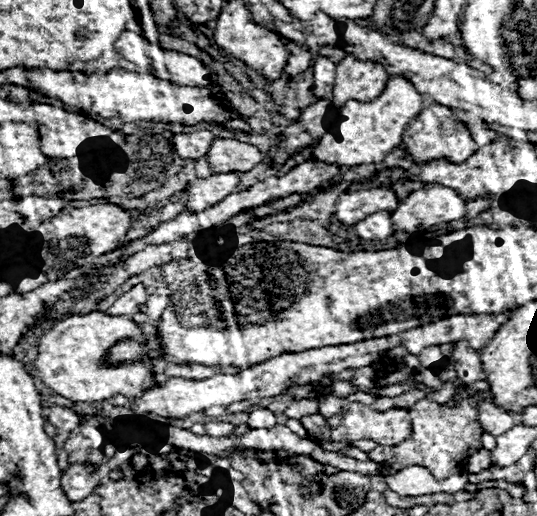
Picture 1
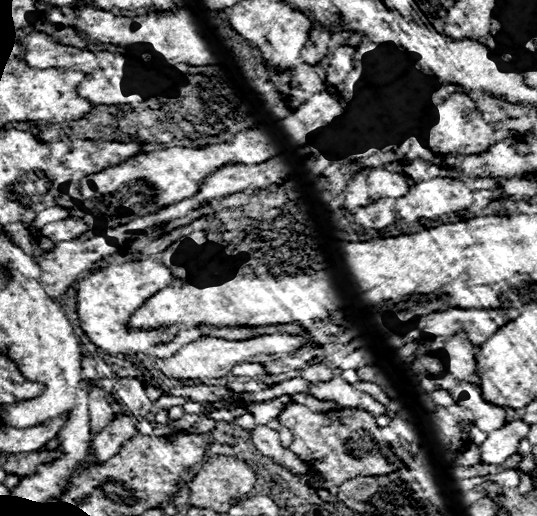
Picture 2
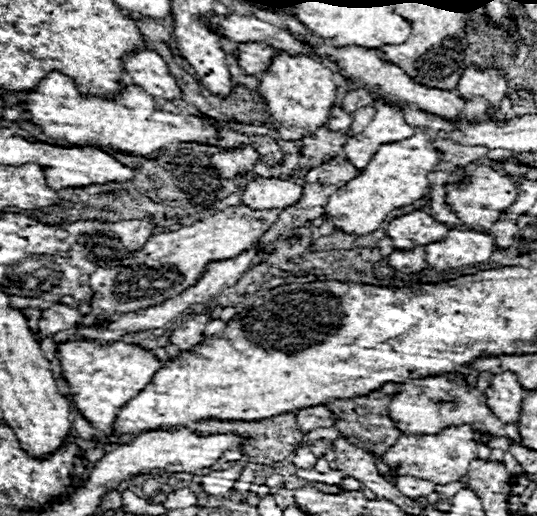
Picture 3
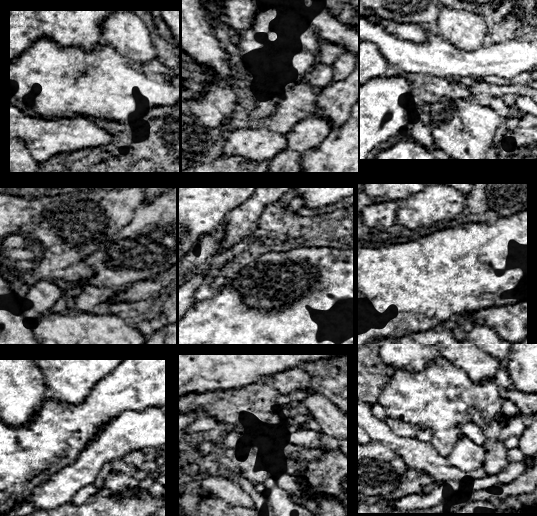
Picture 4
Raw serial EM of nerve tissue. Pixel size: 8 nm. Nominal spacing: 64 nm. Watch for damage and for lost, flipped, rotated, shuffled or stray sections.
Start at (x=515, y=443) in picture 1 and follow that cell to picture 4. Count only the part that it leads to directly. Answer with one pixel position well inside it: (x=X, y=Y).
(x=536, y=436)

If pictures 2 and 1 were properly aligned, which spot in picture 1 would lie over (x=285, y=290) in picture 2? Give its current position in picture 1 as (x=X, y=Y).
(x=228, y=339)

